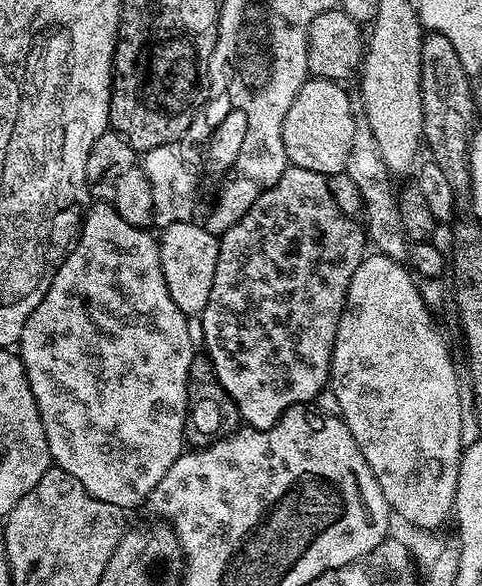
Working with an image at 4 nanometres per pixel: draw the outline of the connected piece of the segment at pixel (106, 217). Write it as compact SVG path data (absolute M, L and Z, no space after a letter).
M93 204L85 211L81 224L81 233L77 236L69 255L62 260L61 266L51 280L51 288L47 288L47 296L27 316L27 324L21 333L19 357L27 372L27 380L31 384L31 392L35 396L35 404L41 413L43 428L47 432L50 459L63 472L71 472L95 500L107 500L107 504L115 504L119 509L129 512L132 506L148 503L149 494L157 487L159 480L167 476L171 464L179 460L179 456L187 446L187 419L189 401L187 400L187 380L191 360L195 356L193 338L189 335L190 319L179 310L178 304L171 298L160 264L160 248L158 239L149 235L148 229L127 224L123 216L109 204Z

